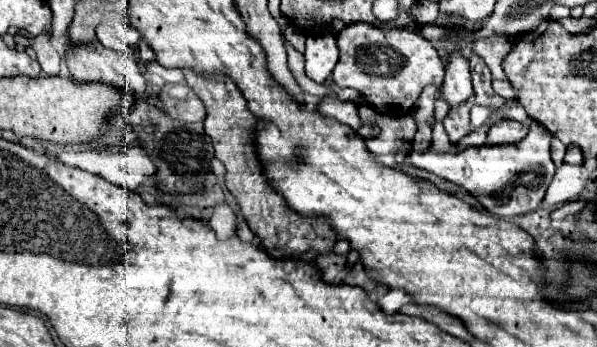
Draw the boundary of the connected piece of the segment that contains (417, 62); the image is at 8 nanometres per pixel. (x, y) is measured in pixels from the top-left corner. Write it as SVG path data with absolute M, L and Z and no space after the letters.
M357 22L337 32L337 46L341 58L333 70L333 82L341 88L359 90L367 102L371 100L383 114L407 114L425 86L441 86L443 82L445 64L433 44L419 32L409 32L405 28L383 32L377 26Z

